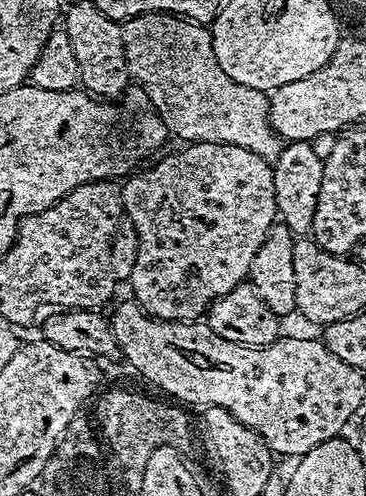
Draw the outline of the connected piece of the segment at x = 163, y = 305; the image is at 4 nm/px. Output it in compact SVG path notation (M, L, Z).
M189 143L145 171L136 169L123 180L124 214L138 233L138 262L130 280L131 298L154 319L196 321L212 300L249 278L251 262L277 222L272 163L242 145Z

